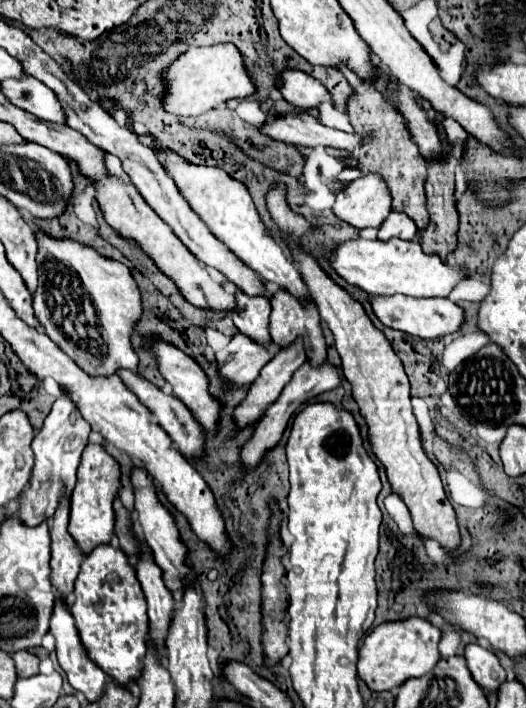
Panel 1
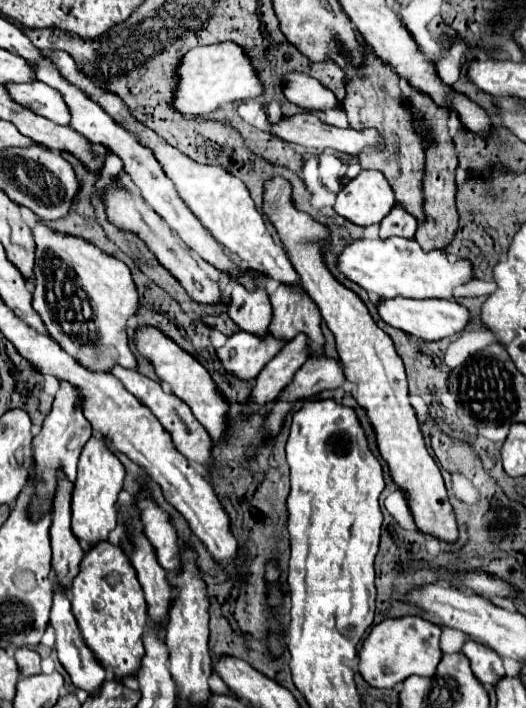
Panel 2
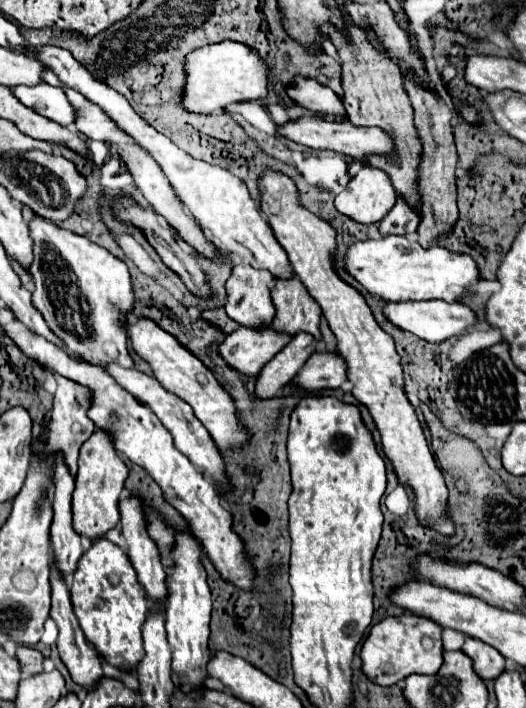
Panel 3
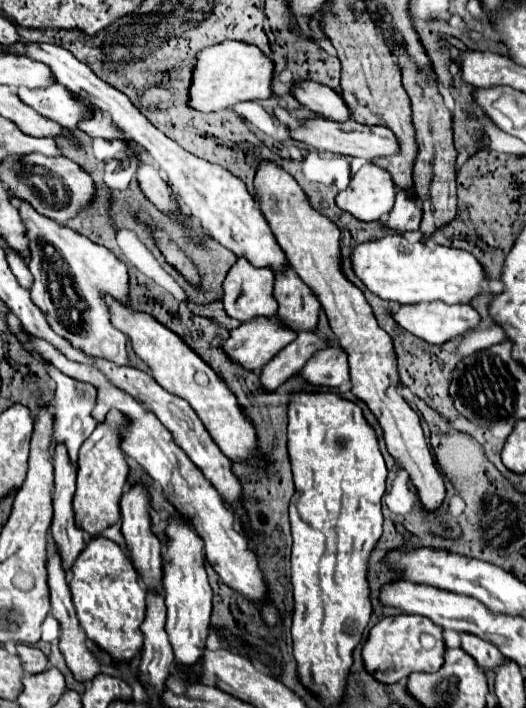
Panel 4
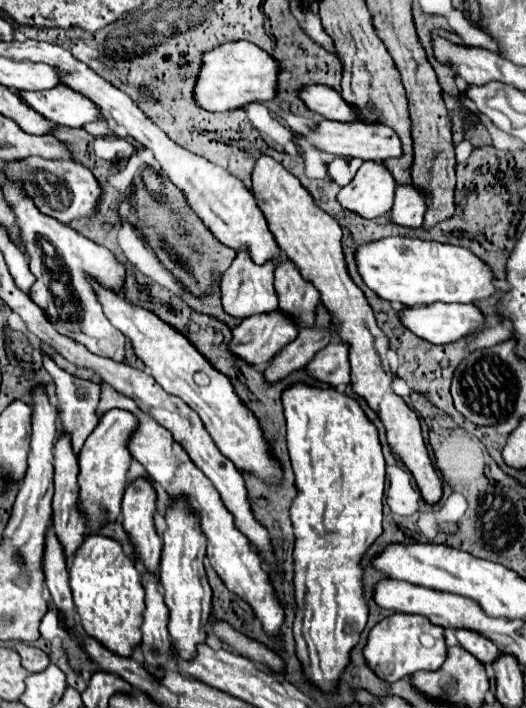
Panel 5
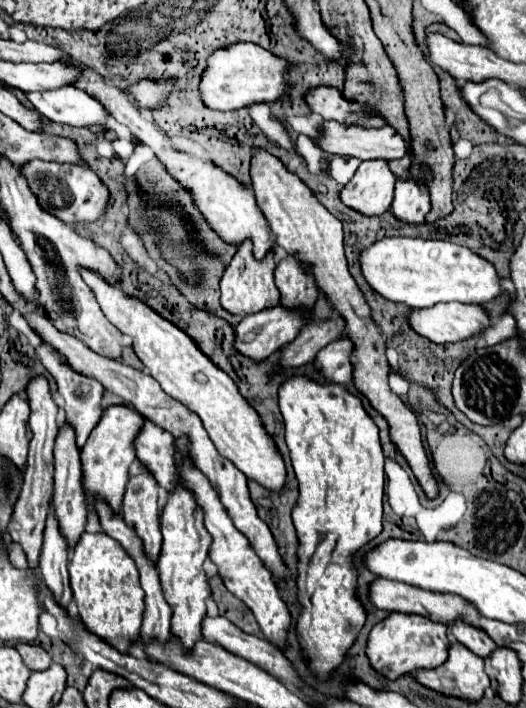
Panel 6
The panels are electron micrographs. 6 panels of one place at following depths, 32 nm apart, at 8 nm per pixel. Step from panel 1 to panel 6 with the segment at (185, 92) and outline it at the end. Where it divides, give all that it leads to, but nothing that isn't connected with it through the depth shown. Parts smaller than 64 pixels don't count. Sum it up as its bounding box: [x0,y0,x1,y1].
[200,42,288,110]

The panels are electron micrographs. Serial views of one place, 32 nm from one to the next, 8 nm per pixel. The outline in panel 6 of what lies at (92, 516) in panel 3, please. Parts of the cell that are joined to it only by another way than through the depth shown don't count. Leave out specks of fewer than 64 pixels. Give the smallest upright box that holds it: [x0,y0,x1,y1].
[80,406,144,512]

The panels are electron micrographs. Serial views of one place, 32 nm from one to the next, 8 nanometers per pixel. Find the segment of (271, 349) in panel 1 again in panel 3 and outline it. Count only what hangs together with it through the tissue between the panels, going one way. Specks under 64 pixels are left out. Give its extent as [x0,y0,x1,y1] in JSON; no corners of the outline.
[218,326,292,376]

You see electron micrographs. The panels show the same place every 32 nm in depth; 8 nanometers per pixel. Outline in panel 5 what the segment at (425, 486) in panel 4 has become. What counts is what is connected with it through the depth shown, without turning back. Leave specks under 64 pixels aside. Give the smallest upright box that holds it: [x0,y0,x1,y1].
[252,156,442,504]

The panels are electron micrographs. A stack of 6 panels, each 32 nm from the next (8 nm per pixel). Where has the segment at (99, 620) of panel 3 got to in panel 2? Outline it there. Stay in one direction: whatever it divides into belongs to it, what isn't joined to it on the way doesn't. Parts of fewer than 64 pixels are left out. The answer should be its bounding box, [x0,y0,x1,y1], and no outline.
[72,542,148,678]

